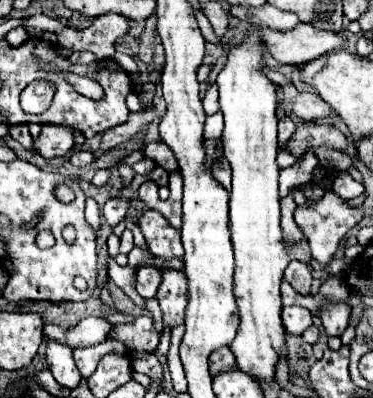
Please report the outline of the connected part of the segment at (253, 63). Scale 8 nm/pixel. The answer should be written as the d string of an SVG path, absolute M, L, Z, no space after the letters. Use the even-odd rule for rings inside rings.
M251 26L247 30L245 40L231 48L227 66L217 76L219 86L219 104L221 112L225 116L225 130L223 130L223 148L225 158L231 164L233 170L233 190L229 200L229 230L231 230L231 242L235 248L235 272L233 272L233 294L237 300L237 310L241 316L241 324L237 330L237 336L233 344L229 346L231 352L237 358L239 370L253 376L257 382L273 382L275 380L275 368L277 362L287 356L287 342L285 342L285 326L281 320L281 294L279 284L283 278L283 270L291 260L299 260L303 264L311 264L313 256L303 244L297 246L285 246L281 240L281 226L279 226L279 166L275 162L277 158L277 92L275 84L261 72L263 68L263 44L261 34L257 26Z

